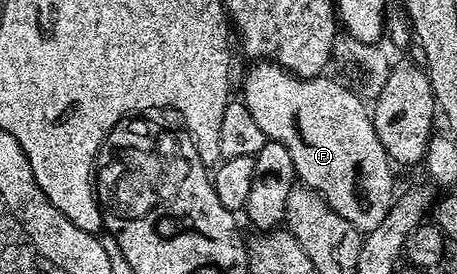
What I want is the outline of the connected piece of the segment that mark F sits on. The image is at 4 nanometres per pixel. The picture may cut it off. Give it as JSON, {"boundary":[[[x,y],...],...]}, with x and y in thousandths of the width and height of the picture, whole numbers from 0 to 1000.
{"boundary":[[[562,219],[545,237],[551,241],[534,281],[534,387],[547,420],[556,420],[584,511],[617,522],[617,536],[635,551],[654,672],[702,704],[713,741],[722,741],[722,755],[731,755],[731,770],[740,770],[740,785],[748,785],[748,799],[788,839],[790,854],[818,843],[818,828],[845,799],[862,730],[862,701],[858,631],[849,620],[849,558],[823,500],[807,387],[792,365],[790,343],[781,328],[779,343],[775,328],[759,325],[748,299],[733,296],[720,274],[641,281],[597,223]]]}

